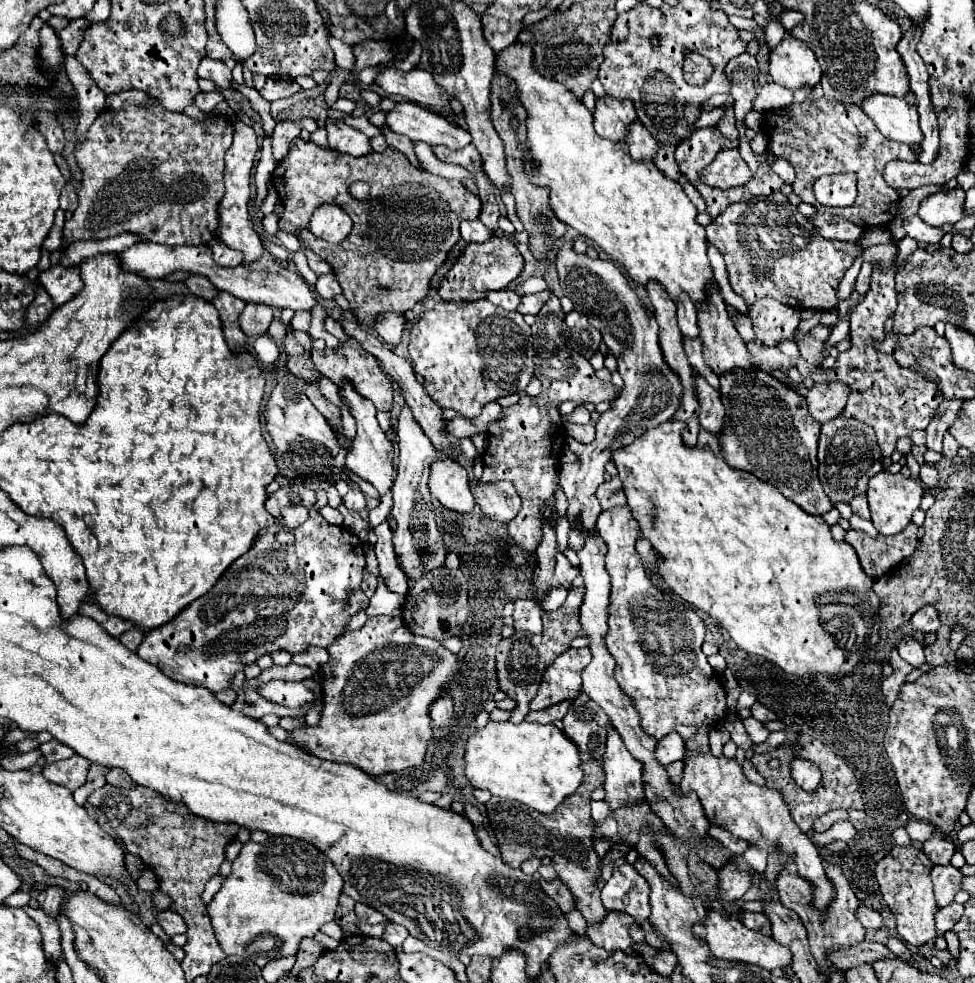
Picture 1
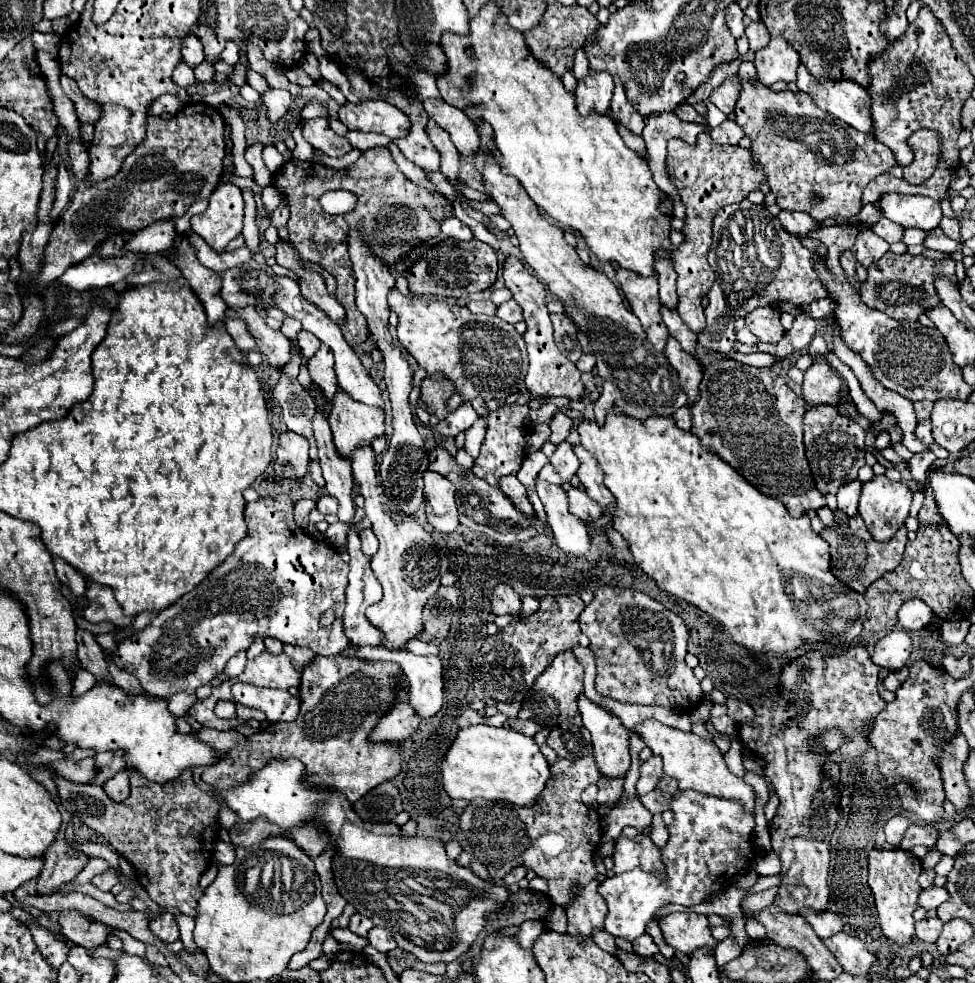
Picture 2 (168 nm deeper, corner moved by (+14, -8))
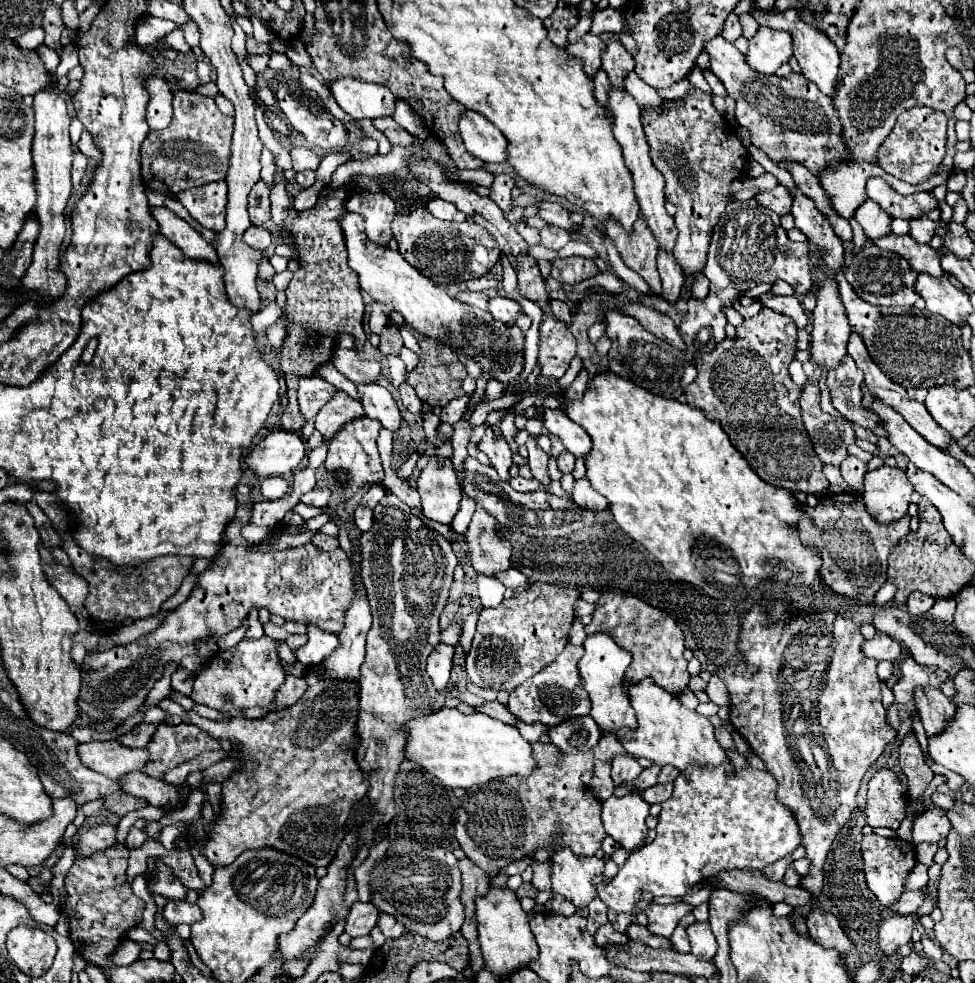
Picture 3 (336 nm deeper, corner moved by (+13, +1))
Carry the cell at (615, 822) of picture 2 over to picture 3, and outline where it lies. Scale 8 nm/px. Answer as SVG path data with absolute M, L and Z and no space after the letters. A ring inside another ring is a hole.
M617 755L617 757L613 759L611 777L613 777L613 781L619 785L621 781L631 781L631 779L635 779L641 771L643 771L643 767L639 765L639 761L637 761L635 757Z

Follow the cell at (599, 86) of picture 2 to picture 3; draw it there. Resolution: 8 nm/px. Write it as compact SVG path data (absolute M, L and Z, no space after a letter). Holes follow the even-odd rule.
M585 33L581 39L567 45L567 51L583 61L583 69L591 77L601 69L603 49L605 49L605 43L601 41L599 35L593 35L593 33Z

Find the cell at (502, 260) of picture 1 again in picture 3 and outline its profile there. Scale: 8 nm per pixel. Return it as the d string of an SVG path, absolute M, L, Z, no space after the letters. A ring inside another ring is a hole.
M419 203L409 213L397 213L391 229L405 261L425 277L429 277L433 283L459 283L481 277L489 273L489 269L499 259L497 255L501 253L495 239L481 225L473 221L439 221L429 215L427 209Z

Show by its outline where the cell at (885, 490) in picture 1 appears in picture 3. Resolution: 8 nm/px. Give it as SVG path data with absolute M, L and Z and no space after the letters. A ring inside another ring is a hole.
M883 465L865 475L865 491L861 497L879 523L893 523L907 513L911 493L913 485L909 485L905 471Z

